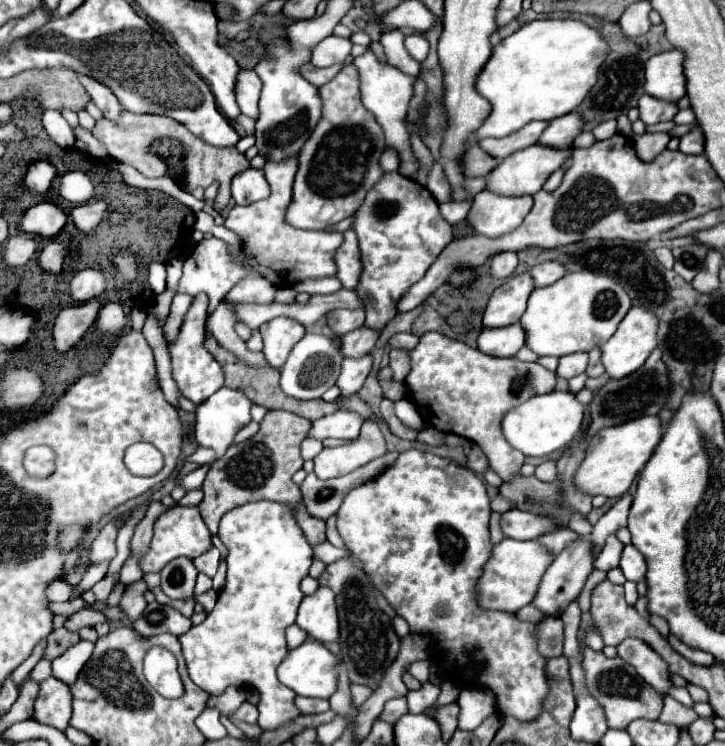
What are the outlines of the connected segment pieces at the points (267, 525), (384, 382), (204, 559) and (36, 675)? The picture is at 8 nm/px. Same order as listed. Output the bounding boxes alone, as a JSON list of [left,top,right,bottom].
[[180,500,312,730],[378,366,406,400],[194,545,220,578],[30,658,52,682]]

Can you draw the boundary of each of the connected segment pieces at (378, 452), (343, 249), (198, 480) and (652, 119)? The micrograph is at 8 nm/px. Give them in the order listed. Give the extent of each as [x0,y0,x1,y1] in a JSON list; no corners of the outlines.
[[314,420,386,480],[336,230,362,290],[182,464,208,490],[638,94,678,124]]

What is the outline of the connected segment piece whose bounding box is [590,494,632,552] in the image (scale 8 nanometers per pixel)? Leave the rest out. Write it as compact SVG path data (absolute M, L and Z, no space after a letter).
M626 494L622 496L594 526L590 540L594 542L594 552L600 552L600 548L604 546L604 540L614 534L620 526L626 526L626 518L628 518L628 510L632 504L632 496Z

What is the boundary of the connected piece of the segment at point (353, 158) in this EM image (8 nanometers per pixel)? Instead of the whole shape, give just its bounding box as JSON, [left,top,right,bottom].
[286,64,386,230]

